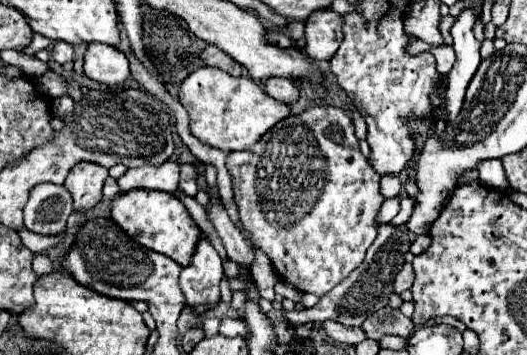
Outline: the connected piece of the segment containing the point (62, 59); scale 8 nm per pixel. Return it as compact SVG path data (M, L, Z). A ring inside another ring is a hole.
M57 42L51 50L51 58L59 64L65 64L65 62L73 60L73 46L69 42Z

